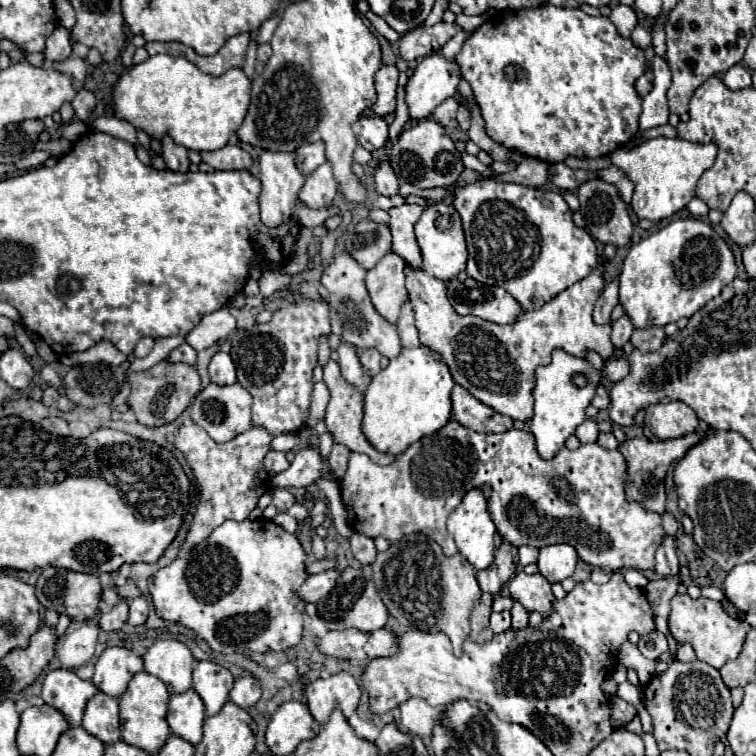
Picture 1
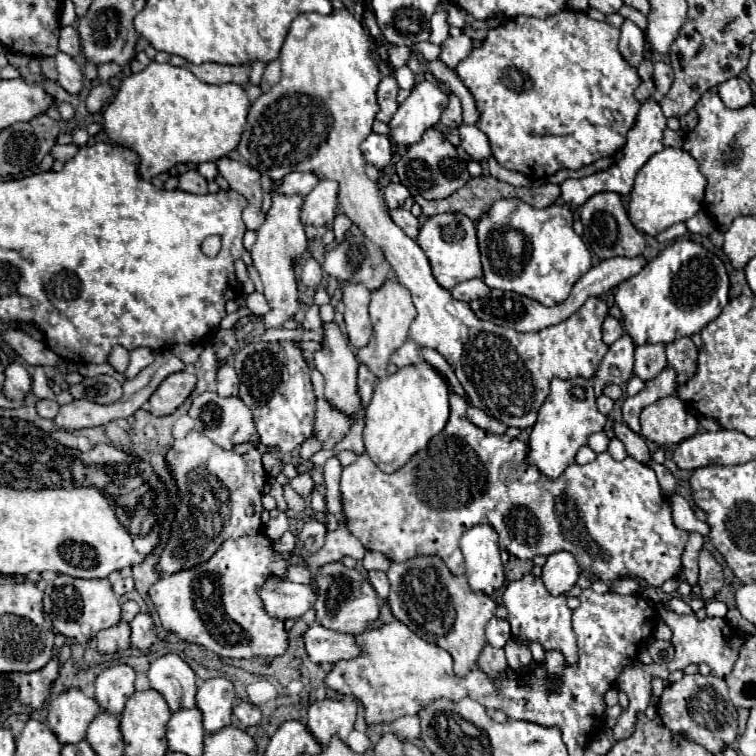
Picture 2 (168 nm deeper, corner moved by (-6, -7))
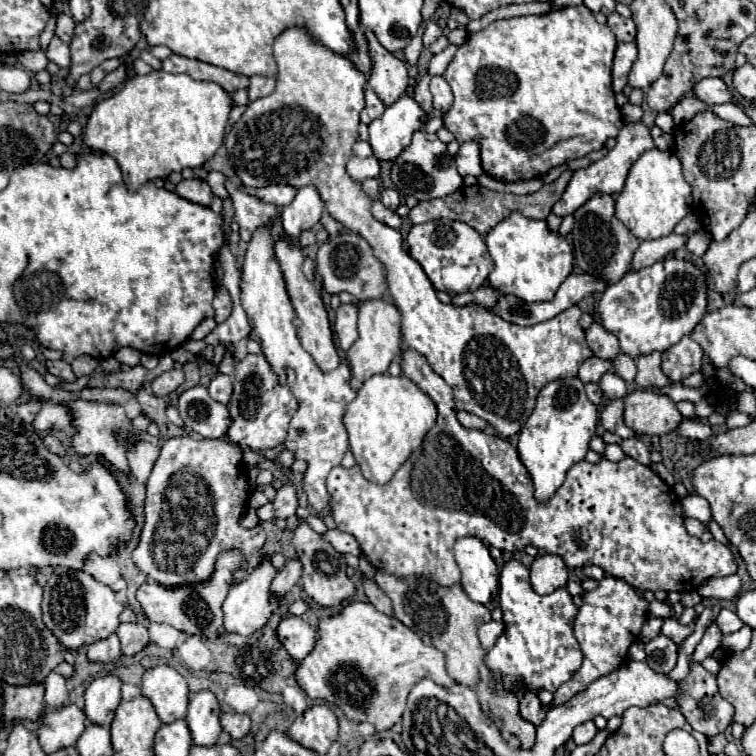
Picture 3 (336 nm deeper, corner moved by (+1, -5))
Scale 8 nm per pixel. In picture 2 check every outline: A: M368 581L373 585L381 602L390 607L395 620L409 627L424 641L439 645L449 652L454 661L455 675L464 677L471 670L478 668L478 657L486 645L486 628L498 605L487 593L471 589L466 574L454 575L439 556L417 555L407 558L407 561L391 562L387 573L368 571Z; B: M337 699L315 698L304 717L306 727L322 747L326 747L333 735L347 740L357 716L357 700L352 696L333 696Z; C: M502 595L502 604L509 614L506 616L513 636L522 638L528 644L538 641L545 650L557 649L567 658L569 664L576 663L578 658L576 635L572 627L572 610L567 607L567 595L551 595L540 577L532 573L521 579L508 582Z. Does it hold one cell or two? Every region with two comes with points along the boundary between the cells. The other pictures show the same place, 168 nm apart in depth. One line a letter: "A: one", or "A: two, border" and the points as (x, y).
A: two, border (386, 573), (389, 591), (385, 601)
B: one
C: one

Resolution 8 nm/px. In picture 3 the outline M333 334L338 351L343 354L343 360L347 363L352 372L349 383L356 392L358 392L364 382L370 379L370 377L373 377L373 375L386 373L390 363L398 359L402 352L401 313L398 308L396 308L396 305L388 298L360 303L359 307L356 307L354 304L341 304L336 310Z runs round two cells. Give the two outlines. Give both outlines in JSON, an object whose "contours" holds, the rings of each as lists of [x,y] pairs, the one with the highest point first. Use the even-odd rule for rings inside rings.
{"contours":[[[[378,299],[360,303],[358,308],[357,329],[359,338],[348,349],[348,352],[343,353],[343,360],[352,372],[349,383],[356,392],[373,375],[386,373],[390,363],[400,357],[403,347],[401,340],[401,313],[390,299]]],[[[341,304],[336,310],[336,319],[333,324],[334,340],[340,353],[348,352],[359,338],[357,329],[359,308],[354,304]]]]}

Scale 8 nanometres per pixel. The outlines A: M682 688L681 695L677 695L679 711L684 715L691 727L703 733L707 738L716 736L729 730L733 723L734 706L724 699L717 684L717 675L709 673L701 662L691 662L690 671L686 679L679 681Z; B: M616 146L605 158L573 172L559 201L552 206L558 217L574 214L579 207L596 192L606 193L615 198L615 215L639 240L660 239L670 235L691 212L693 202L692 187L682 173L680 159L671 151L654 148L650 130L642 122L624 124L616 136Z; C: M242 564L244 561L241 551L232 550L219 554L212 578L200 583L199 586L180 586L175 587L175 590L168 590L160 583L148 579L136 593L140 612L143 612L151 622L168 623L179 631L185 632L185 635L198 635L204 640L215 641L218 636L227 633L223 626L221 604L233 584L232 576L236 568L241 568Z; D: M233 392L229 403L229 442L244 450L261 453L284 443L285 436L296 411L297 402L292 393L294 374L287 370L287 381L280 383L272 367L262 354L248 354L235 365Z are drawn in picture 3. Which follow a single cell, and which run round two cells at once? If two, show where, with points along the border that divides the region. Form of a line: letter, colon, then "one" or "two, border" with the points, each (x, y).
A: one
B: two, border (653, 148), (649, 148), (629, 168), (623, 186), (613, 196)
C: one
D: one

